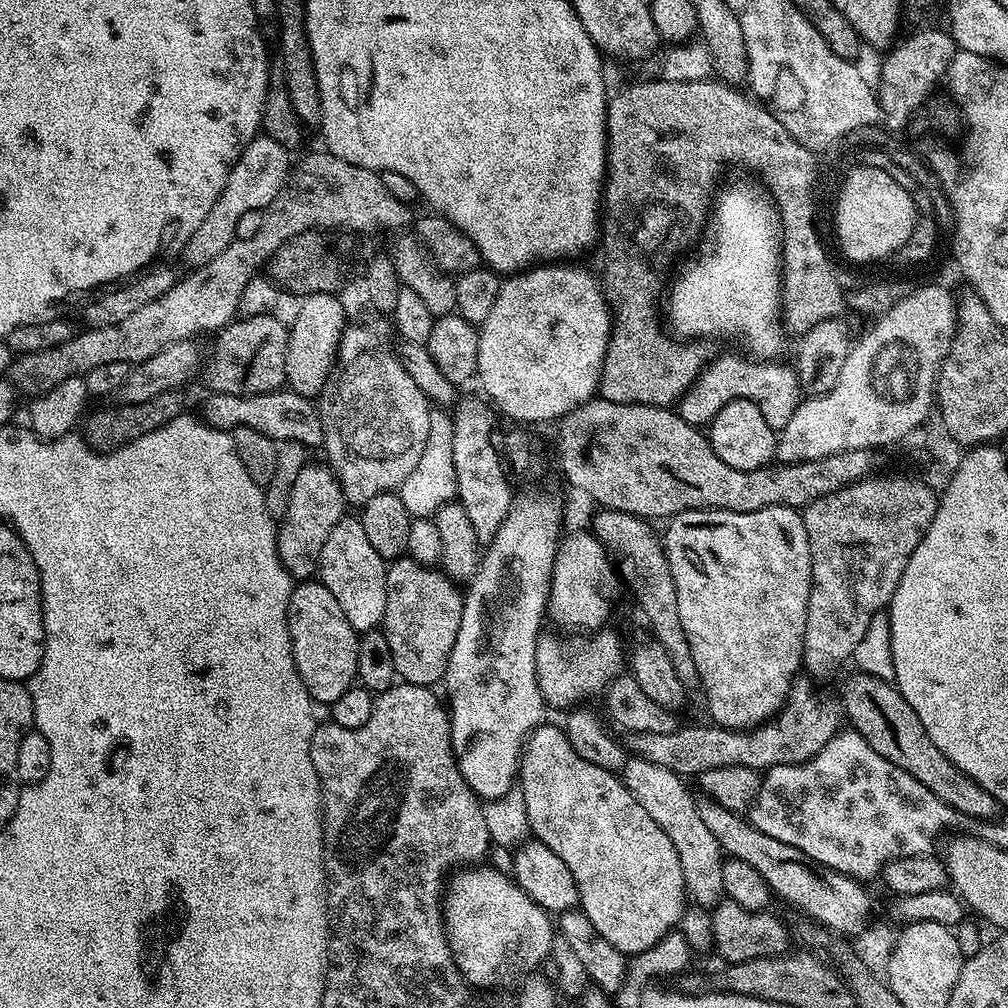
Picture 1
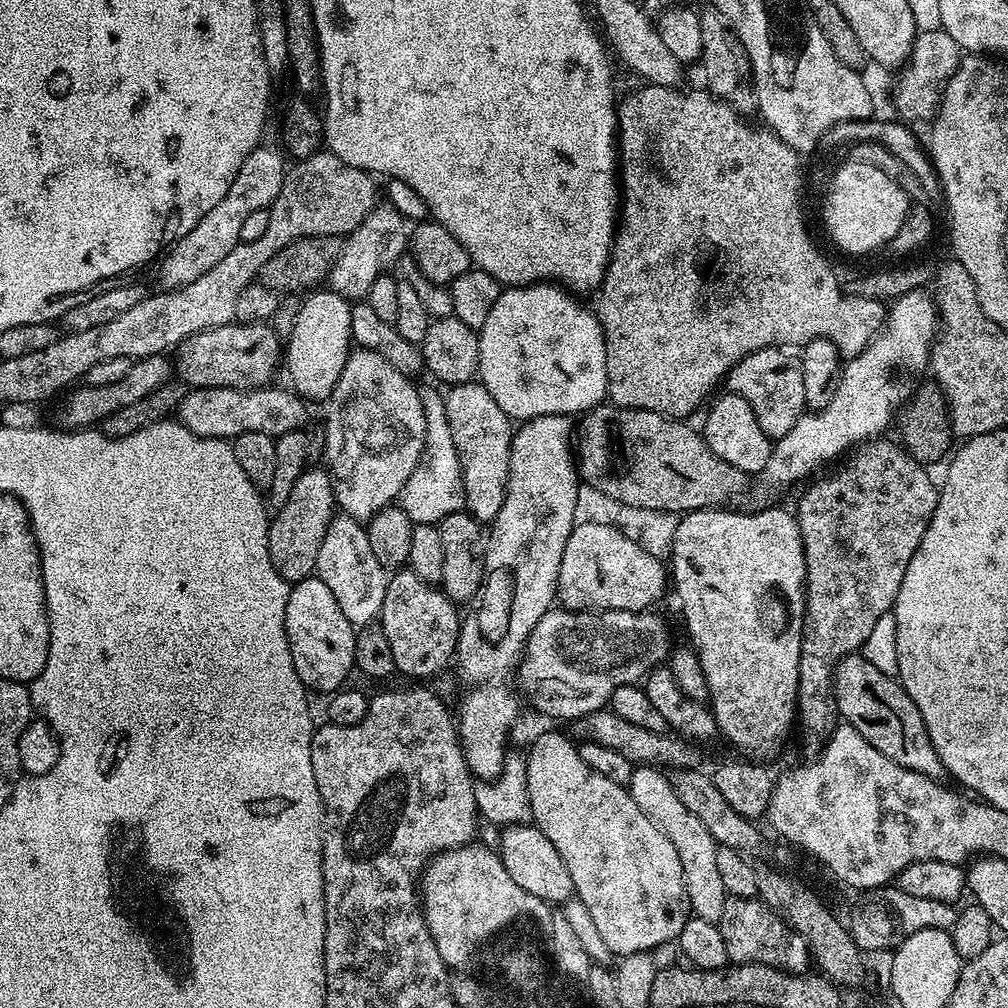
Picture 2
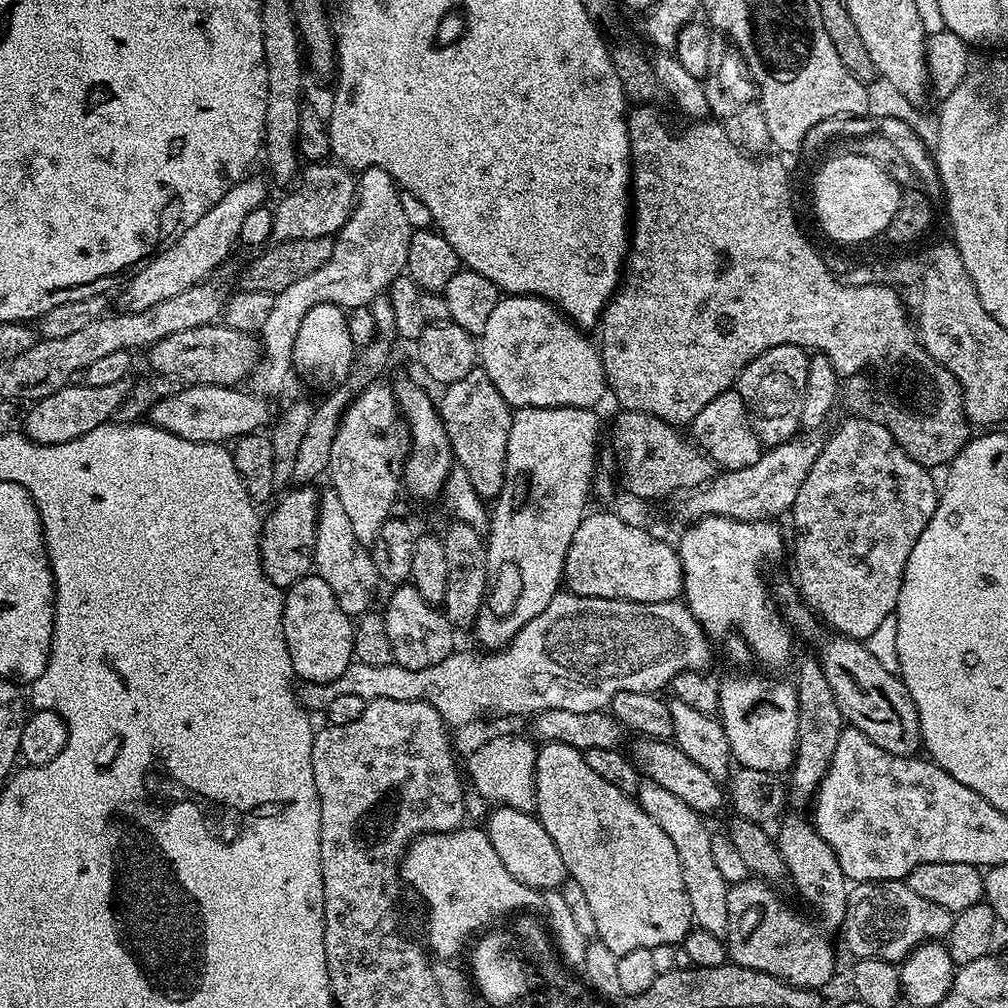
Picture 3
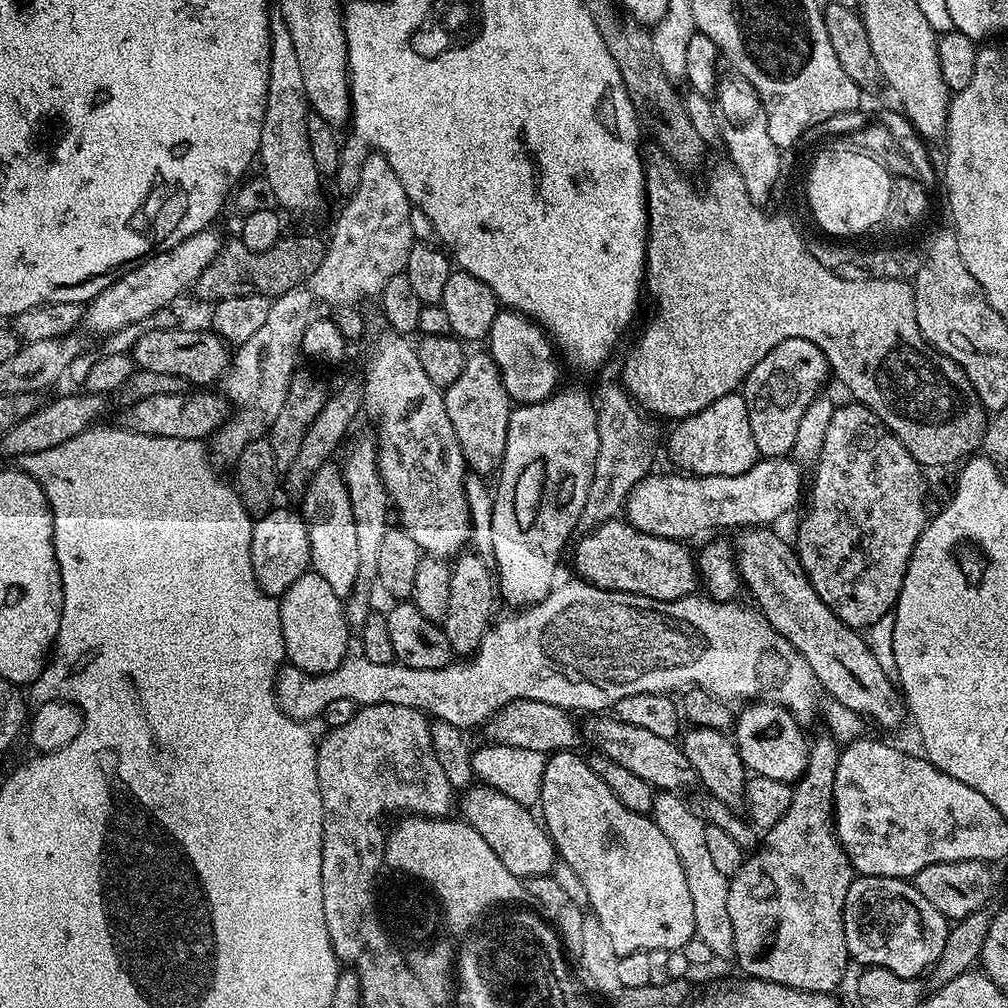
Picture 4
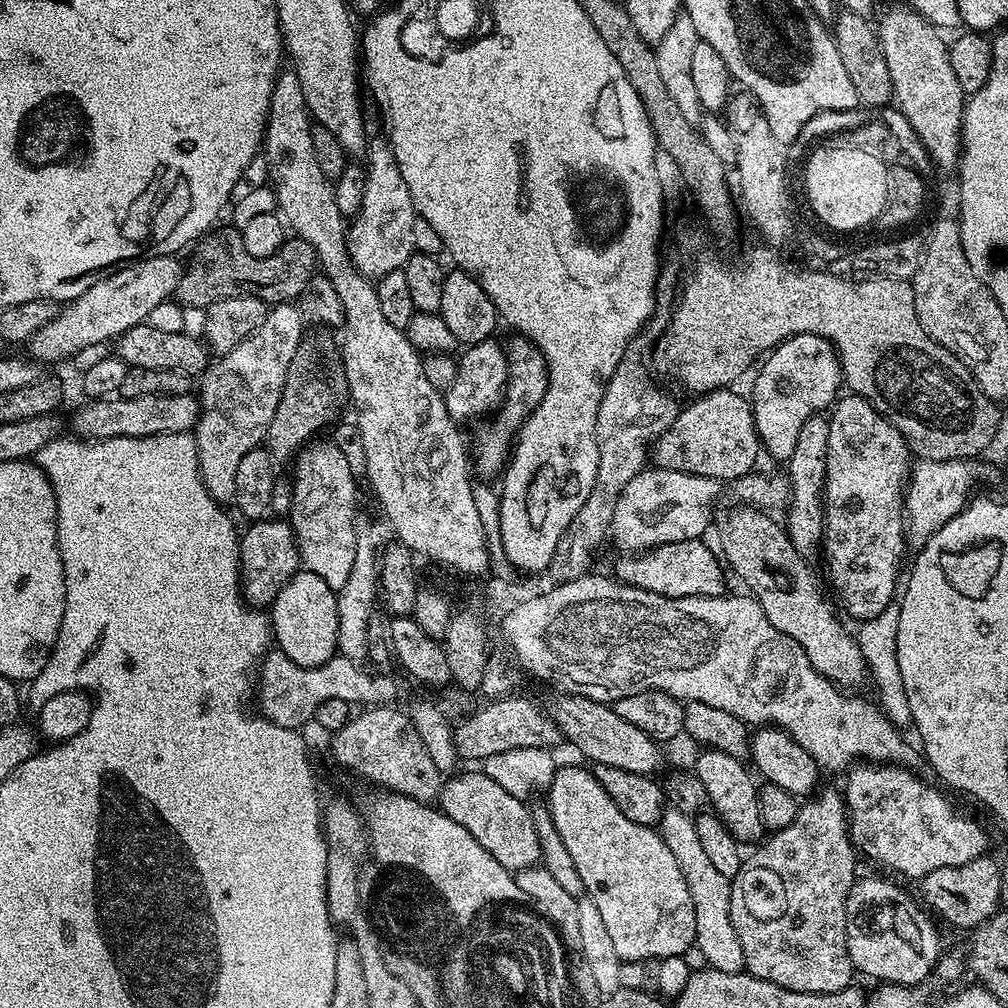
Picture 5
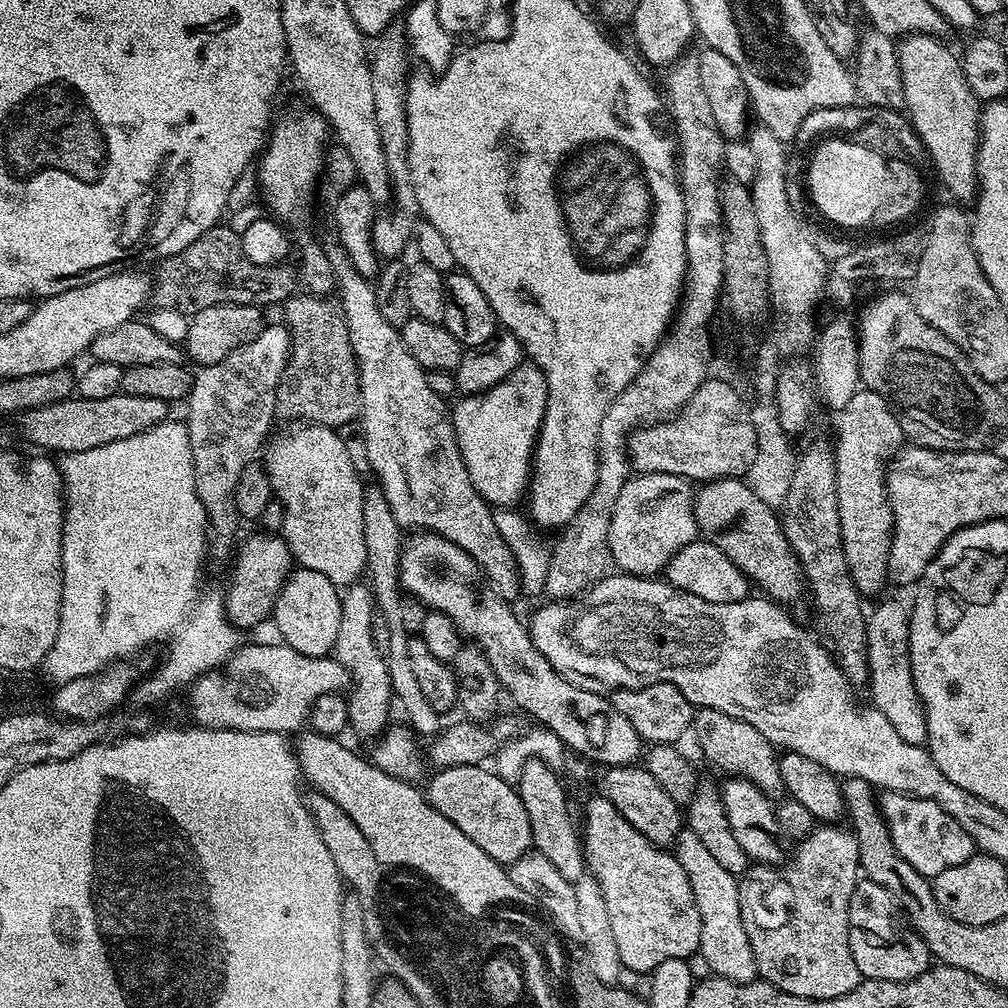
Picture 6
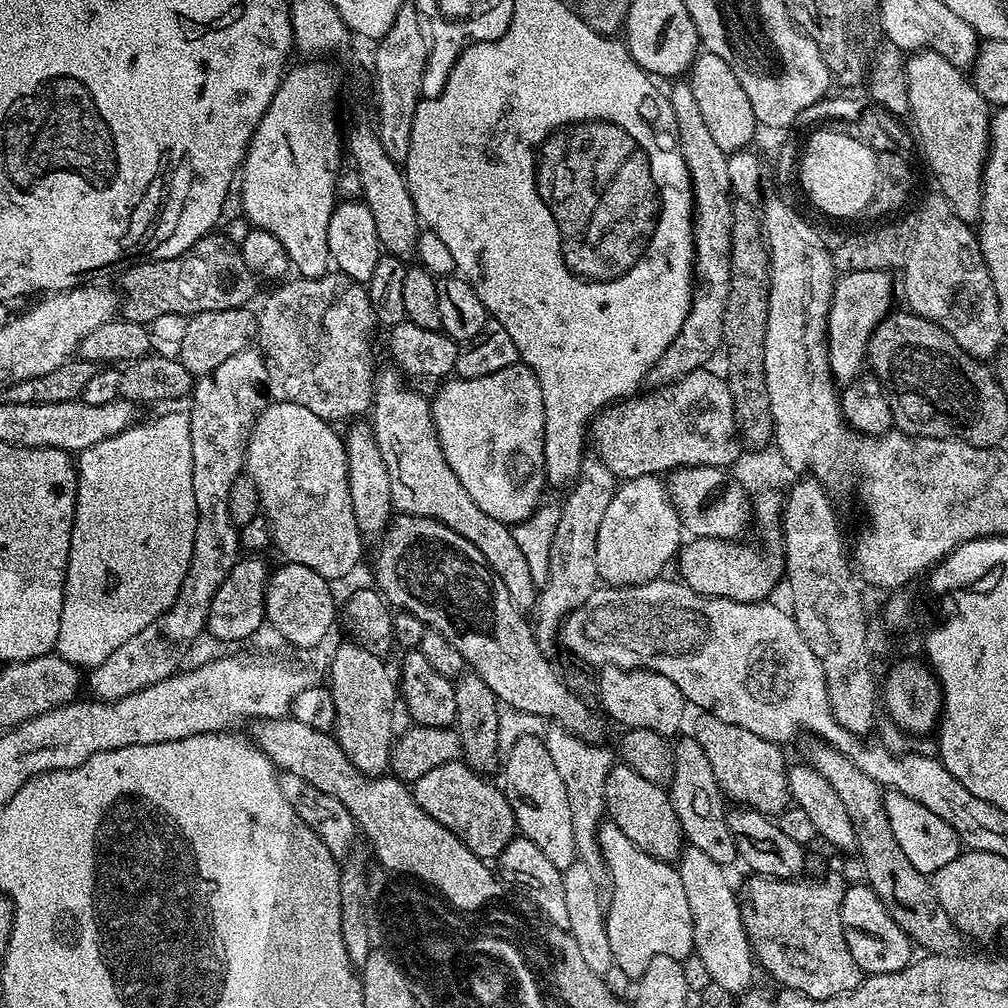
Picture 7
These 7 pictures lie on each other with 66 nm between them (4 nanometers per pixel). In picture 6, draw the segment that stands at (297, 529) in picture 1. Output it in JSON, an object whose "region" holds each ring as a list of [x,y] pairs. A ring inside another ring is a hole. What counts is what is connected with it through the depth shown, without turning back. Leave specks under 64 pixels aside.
{"region":[[[259,534],[252,536],[234,552],[236,565],[232,568],[232,581],[228,584],[228,593],[222,596],[224,613],[238,630],[256,628],[264,619],[271,617],[276,610],[276,599],[282,586],[294,568],[292,551],[280,534]]]}

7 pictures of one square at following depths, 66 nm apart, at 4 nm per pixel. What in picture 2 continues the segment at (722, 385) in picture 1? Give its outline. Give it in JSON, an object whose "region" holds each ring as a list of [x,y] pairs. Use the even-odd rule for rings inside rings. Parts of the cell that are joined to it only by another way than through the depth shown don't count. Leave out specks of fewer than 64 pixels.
{"region":[[[780,346],[758,350],[754,354],[742,358],[728,371],[726,377],[726,385],[728,384],[726,386],[727,391],[736,392],[742,398],[752,401],[754,418],[758,418],[758,426],[762,426],[762,430],[770,438],[784,436],[786,430],[790,430],[790,426],[794,426],[794,422],[798,422],[798,418],[804,415],[806,411],[804,395],[802,394],[802,370],[800,369],[800,362],[795,355],[791,356],[788,352],[791,351],[785,350]]]}

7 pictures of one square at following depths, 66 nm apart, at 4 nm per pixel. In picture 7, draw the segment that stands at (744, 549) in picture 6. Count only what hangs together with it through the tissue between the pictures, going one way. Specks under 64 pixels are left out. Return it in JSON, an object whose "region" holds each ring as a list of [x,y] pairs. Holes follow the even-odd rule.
{"region":[[[690,466],[675,469],[667,477],[666,487],[680,519],[681,529],[689,537],[705,536],[732,540],[750,524],[750,496],[731,471],[714,466]]]}

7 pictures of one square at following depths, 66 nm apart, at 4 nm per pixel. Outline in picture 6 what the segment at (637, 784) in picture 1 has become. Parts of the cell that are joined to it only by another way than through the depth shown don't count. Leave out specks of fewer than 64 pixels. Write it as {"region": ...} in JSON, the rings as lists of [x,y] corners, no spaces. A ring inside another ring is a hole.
{"region":[[[687,826],[681,827],[674,841],[676,861],[686,872],[690,890],[694,894],[694,906],[698,906],[700,919],[700,946],[698,953],[706,960],[711,975],[720,976],[735,984],[745,984],[757,979],[758,973],[754,954],[750,950],[750,940],[742,930],[742,916],[738,906],[737,877],[730,874],[717,862],[709,852],[698,834],[694,834]]]}

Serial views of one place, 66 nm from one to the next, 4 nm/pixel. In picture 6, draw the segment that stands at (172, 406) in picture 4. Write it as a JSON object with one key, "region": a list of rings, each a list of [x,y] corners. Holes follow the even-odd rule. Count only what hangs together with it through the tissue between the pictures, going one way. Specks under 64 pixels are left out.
{"region":[[[120,391],[110,398],[73,398],[21,412],[18,423],[21,434],[36,447],[33,449],[43,450],[48,454],[63,454],[94,450],[94,446],[106,446],[106,442],[122,442],[122,438],[134,438],[169,419],[168,408],[169,401],[162,398],[138,398],[138,394]]]}

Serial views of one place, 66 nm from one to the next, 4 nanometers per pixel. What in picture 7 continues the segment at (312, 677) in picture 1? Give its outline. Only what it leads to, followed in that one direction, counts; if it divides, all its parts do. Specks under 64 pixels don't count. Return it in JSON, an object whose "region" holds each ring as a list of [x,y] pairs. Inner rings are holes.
{"region":[[[287,562],[268,577],[264,599],[264,614],[269,625],[273,624],[296,648],[312,648],[328,636],[332,623],[338,620],[338,604],[332,597],[333,585],[322,574],[314,574],[310,566]]]}

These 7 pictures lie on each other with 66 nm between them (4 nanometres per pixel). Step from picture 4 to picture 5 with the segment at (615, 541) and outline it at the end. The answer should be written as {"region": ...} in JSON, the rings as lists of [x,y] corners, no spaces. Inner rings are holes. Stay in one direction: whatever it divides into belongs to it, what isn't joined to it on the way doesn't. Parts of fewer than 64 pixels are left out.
{"region":[[[703,539],[660,544],[651,552],[624,554],[616,564],[615,579],[642,590],[651,590],[666,598],[690,598],[691,596],[725,595],[724,572],[717,553],[704,548]]]}

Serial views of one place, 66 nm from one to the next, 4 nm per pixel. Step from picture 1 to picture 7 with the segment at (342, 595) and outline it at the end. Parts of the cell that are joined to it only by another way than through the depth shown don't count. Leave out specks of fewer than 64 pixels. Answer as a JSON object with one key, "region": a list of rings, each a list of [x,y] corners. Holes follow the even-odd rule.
{"region":[[[281,400],[265,403],[260,412],[260,417],[257,418],[254,427],[248,433],[248,442],[244,450],[244,466],[248,479],[254,482],[254,486],[258,490],[262,514],[271,524],[271,543],[274,548],[277,548],[284,555],[283,559],[287,563],[310,566],[310,570],[314,570],[314,574],[322,574],[322,578],[326,578],[330,582],[337,582],[336,580],[350,575],[355,570],[356,563],[359,562],[360,555],[364,552],[366,540],[358,530],[358,522],[354,522],[354,506],[350,500],[350,478],[348,477],[344,442],[341,433],[339,431],[336,433],[332,428],[335,427],[329,421],[318,418],[318,414],[306,410],[306,406],[294,406],[294,402],[282,402]]]}

